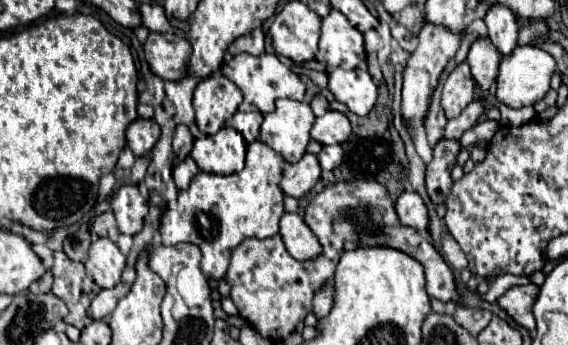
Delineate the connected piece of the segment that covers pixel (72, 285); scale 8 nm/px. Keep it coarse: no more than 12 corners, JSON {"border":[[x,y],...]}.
{"border":[[54,251],[54,287],[70,313],[66,323],[84,329],[100,287],[74,265]]}

